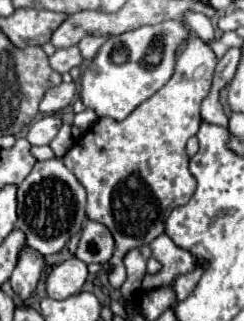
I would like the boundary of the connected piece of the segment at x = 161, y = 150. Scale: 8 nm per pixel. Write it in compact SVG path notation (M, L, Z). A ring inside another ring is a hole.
M189 37L173 77L155 95L123 121L97 119L63 157L65 165L87 189L87 217L103 223L113 233L115 253L109 263L115 269L109 273L109 283L115 289L121 289L125 281L125 253L159 237L165 231L169 213L185 205L195 193L195 177L189 173L185 143L199 131L199 107L211 89L215 65L217 57L211 47L197 37Z

